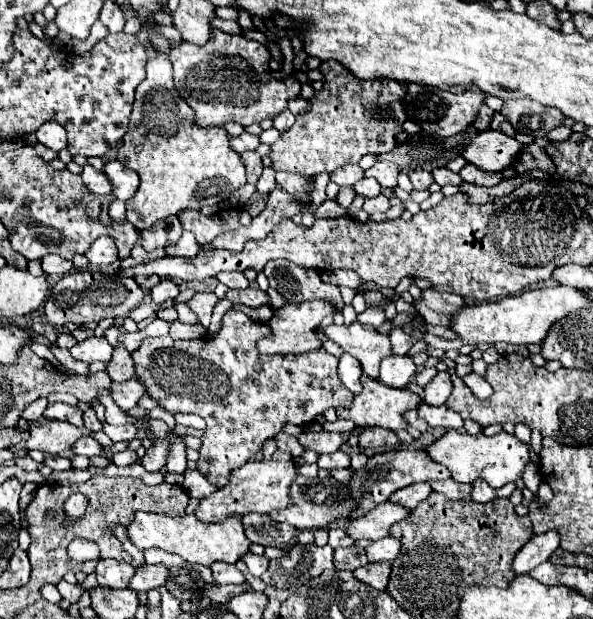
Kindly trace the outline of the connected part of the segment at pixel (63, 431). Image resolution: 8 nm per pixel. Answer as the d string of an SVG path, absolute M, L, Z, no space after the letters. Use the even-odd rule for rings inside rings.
M42 418L38 422L32 422L30 438L24 442L24 448L28 450L42 450L46 454L62 454L64 450L72 448L76 440L82 436L90 436L92 432L86 427L72 426L62 420L48 420Z

